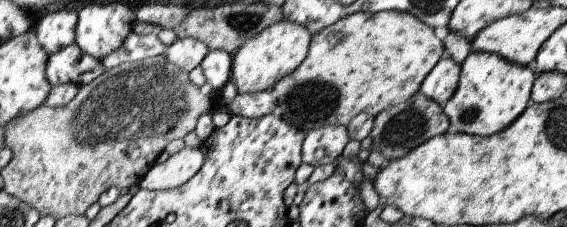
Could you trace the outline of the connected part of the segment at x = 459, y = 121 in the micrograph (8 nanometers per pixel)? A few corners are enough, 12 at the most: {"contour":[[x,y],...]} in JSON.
{"contour":[[471,51],[442,107],[449,133],[489,137],[527,109],[535,73]]}

